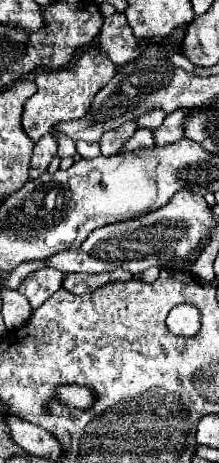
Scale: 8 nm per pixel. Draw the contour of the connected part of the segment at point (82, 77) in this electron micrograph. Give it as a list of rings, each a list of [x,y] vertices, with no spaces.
[[[86,49],[82,53],[82,57],[76,61],[74,69],[40,73],[36,77],[38,93],[32,95],[24,105],[22,129],[26,131],[28,137],[32,137],[34,143],[38,143],[38,139],[44,135],[56,135],[58,137],[58,157],[74,157],[76,155],[74,141],[70,141],[70,137],[58,133],[56,125],[60,121],[82,119],[88,113],[88,109],[94,101],[94,95],[114,77],[114,73],[116,73],[116,65],[108,59],[108,55],[104,51],[98,51],[98,49]]]

